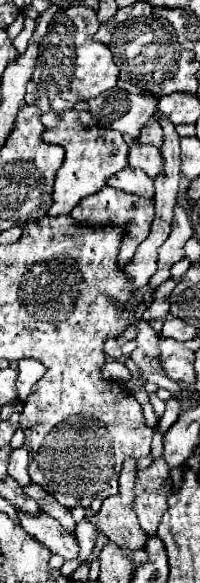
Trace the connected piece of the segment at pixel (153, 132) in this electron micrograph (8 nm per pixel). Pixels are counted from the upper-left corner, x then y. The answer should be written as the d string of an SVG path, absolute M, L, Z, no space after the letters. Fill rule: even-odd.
M151 117L145 125L143 125L143 131L139 133L139 143L143 145L155 145L155 147L161 147L163 143L163 129L159 125L159 121L155 117Z

